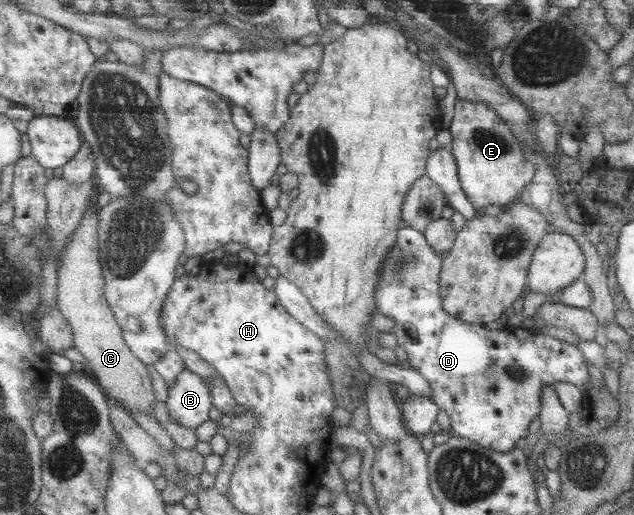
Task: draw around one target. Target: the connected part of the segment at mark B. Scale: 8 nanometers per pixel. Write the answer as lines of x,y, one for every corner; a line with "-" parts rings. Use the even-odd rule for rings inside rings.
188,368
179,377
179,382
169,388
167,406
175,421
197,430
211,420
214,393
203,376

